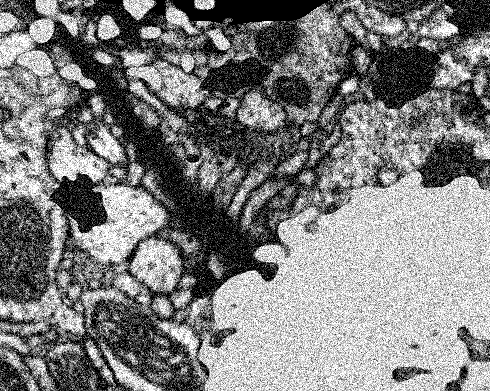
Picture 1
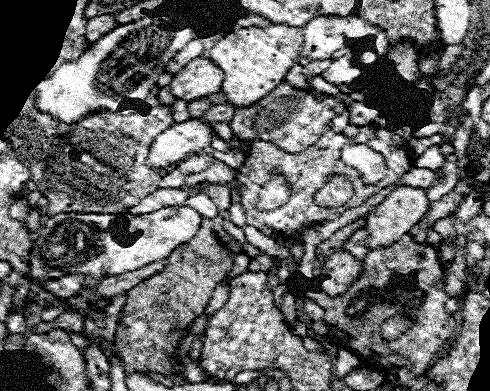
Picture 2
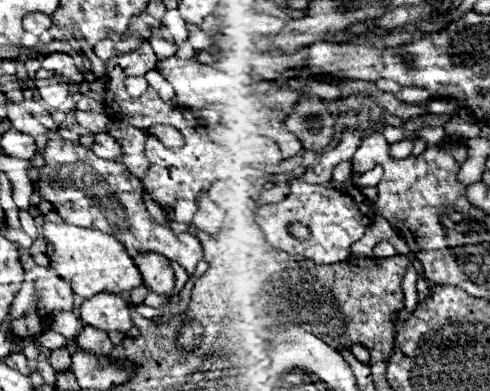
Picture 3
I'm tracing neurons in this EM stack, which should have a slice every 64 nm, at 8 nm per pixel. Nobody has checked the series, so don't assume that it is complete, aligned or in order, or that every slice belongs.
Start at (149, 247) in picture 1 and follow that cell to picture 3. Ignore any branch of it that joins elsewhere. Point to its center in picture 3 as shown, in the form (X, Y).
(108, 311)

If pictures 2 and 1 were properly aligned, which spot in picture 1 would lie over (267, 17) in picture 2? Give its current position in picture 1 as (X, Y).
(67, 227)

